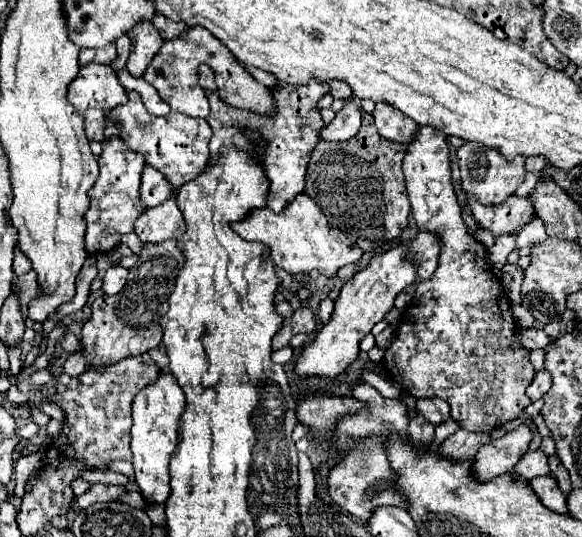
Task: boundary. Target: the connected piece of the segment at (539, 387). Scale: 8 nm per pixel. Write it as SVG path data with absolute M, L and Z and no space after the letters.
M542 369L542 371L536 373L536 377L534 377L534 381L532 381L532 385L528 387L526 393L528 393L528 397L532 401L538 401L540 397L544 397L548 393L550 387L552 387L552 377L550 377L550 373L546 369Z

